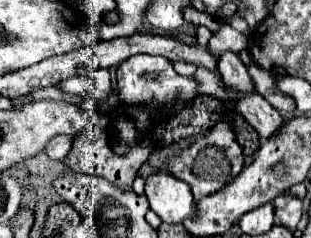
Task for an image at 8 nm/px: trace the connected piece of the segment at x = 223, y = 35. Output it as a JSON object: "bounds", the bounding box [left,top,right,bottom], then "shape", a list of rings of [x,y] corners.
{"bounds":[208,23,248,59],"shape":[[[222,23],[220,29],[212,35],[212,41],[208,43],[208,51],[214,59],[220,59],[222,53],[230,51],[230,53],[242,53],[248,49],[248,37],[238,33],[236,29],[232,29],[230,25]]]}

